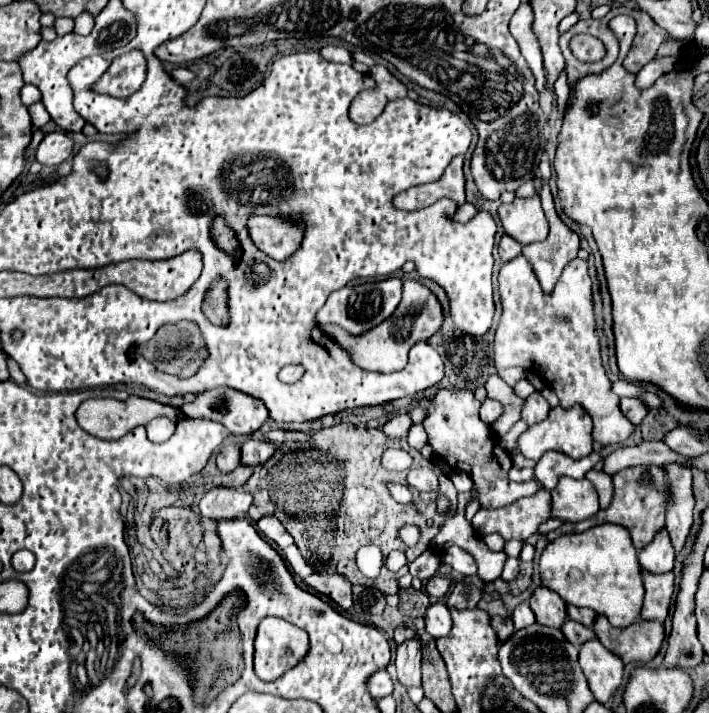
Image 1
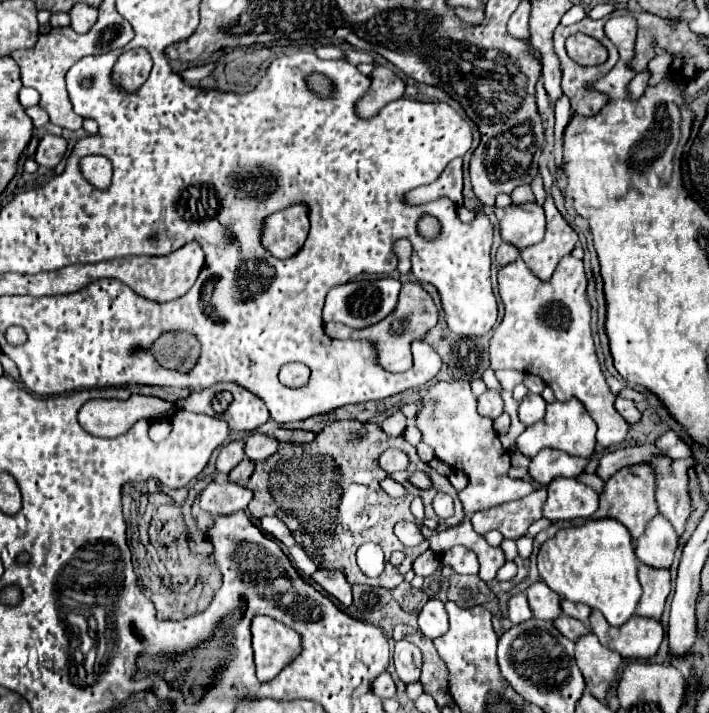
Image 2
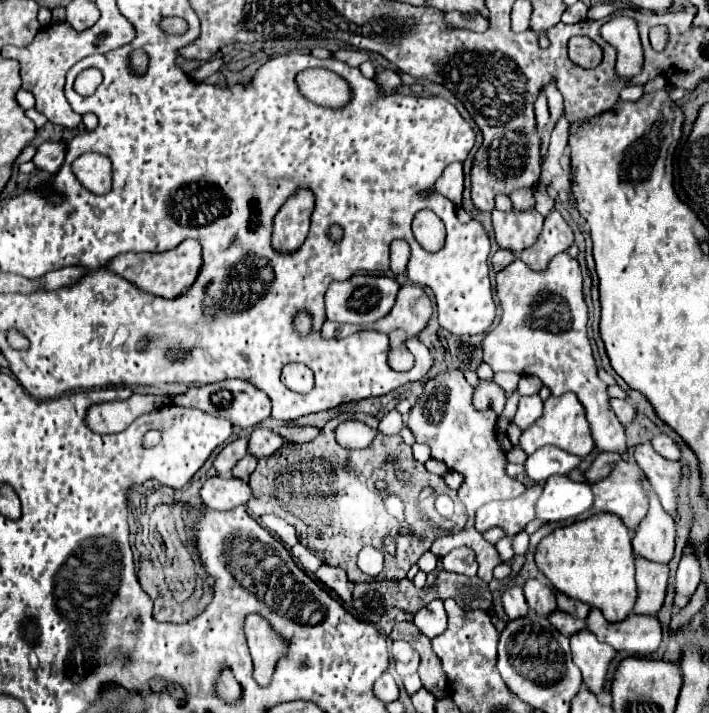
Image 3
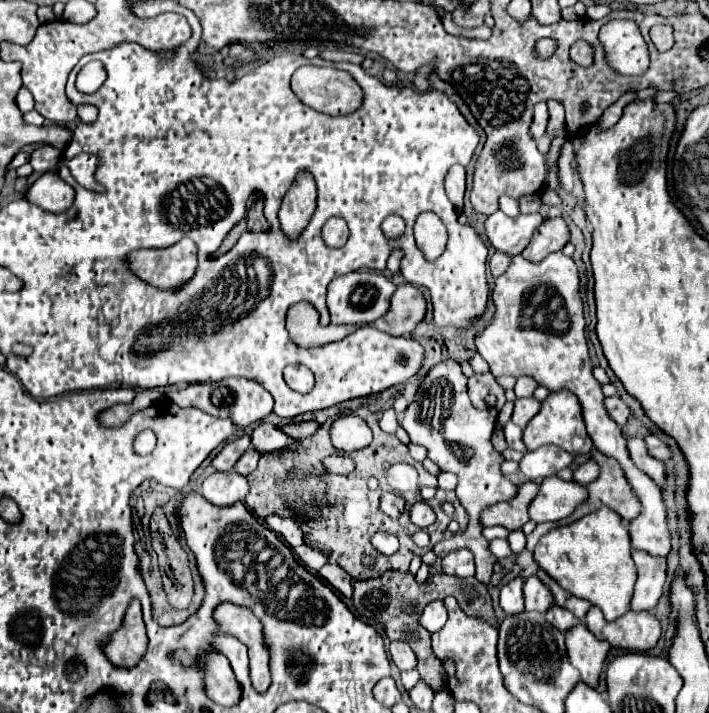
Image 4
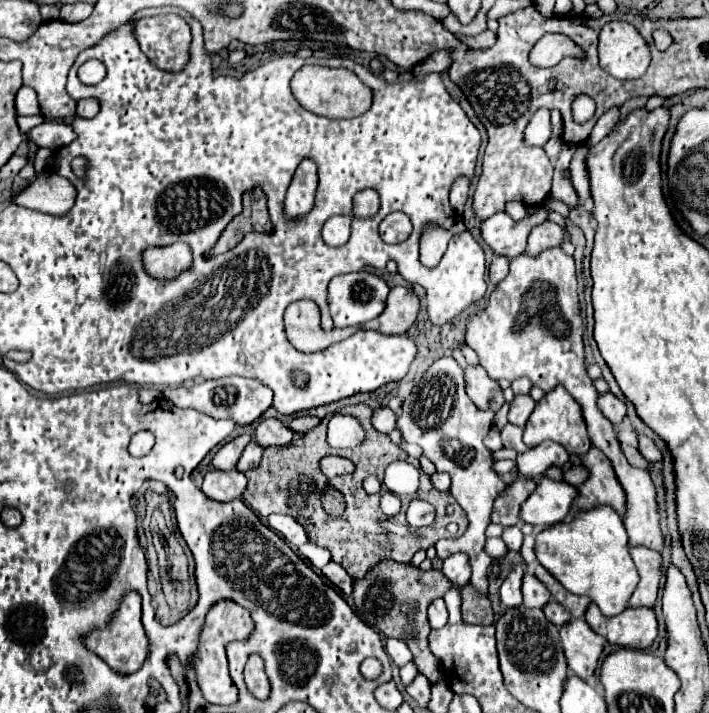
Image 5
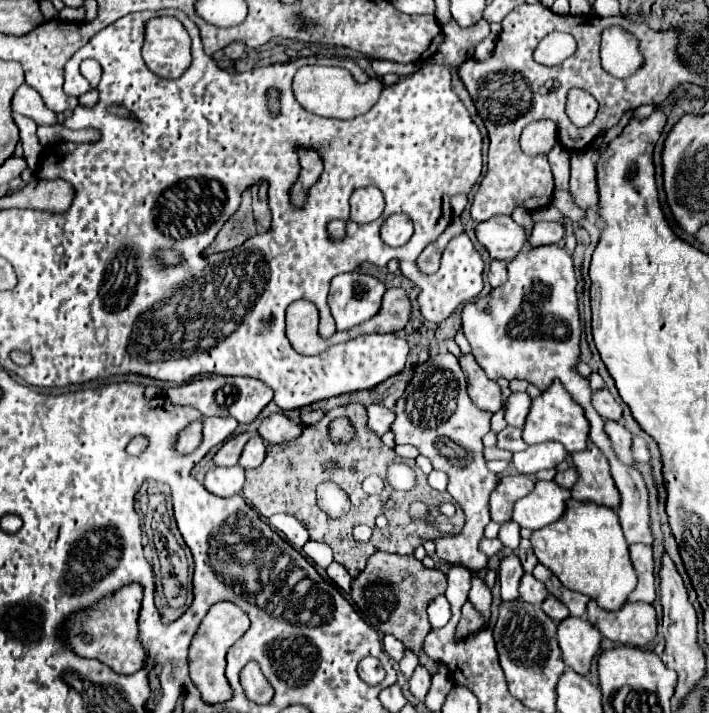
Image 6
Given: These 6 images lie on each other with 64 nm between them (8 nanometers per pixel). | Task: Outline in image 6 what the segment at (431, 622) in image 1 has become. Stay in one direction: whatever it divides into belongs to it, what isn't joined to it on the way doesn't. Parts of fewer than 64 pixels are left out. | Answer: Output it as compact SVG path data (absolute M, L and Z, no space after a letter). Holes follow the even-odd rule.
M438 596L436 600L432 600L432 604L428 606L428 616L430 616L430 624L432 628L440 628L450 620L450 608L448 608L448 600L444 596Z

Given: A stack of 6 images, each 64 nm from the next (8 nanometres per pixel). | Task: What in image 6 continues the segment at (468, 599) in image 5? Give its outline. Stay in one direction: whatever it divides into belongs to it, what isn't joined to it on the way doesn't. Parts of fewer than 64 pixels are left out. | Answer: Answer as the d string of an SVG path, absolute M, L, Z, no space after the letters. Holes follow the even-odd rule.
M467 600L465 609L461 611L461 619L456 628L455 636L457 639L466 638L469 634L473 633L472 630L480 630L484 624L486 624L484 616Z

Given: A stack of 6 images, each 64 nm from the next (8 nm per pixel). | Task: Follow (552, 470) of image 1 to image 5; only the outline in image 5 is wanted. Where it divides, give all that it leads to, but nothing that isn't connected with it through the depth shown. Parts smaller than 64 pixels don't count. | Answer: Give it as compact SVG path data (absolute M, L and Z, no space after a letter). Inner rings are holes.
M544 442L536 448L530 448L524 454L518 454L518 472L526 478L542 476L550 466L564 466L570 460L570 454L560 448L556 442Z

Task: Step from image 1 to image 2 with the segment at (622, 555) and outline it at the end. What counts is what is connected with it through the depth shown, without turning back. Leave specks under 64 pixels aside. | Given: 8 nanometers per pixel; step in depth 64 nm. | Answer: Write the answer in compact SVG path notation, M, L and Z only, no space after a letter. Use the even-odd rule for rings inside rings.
M586 520L578 528L558 530L538 552L540 578L564 600L582 602L600 610L612 626L622 626L636 614L642 588L638 582L638 558L632 536L618 520Z

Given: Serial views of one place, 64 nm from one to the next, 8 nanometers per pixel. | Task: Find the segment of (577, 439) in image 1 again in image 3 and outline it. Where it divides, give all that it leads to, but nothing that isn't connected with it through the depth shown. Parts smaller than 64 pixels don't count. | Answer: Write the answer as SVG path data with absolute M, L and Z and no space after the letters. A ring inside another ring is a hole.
M564 394L560 398L554 398L550 396L546 402L544 402L544 414L542 418L532 426L532 428L526 428L520 436L520 448L526 452L526 454L534 454L538 448L542 446L558 446L570 454L576 454L580 458L588 456L592 450L594 450L594 440L592 440L592 434L590 434L590 424L586 420L586 412L584 412L584 406L580 404L580 400L574 396L574 394Z

